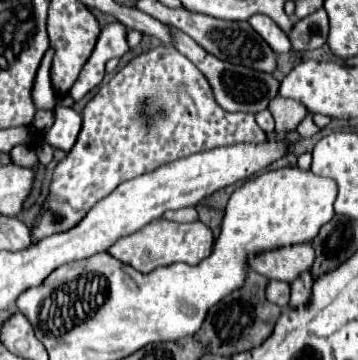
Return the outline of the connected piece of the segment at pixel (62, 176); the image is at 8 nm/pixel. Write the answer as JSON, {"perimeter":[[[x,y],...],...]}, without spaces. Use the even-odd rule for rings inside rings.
{"perimeter":[[[159,45],[149,53],[141,53],[127,63],[107,85],[101,85],[95,97],[83,107],[83,125],[73,149],[57,163],[49,187],[49,195],[35,217],[31,229],[31,241],[37,243],[53,233],[69,231],[75,227],[87,211],[107,197],[119,183],[149,173],[173,159],[207,151],[213,147],[235,145],[235,143],[261,143],[267,139],[263,129],[257,125],[253,113],[229,113],[221,109],[213,97],[211,85],[205,75],[177,49]]]}

